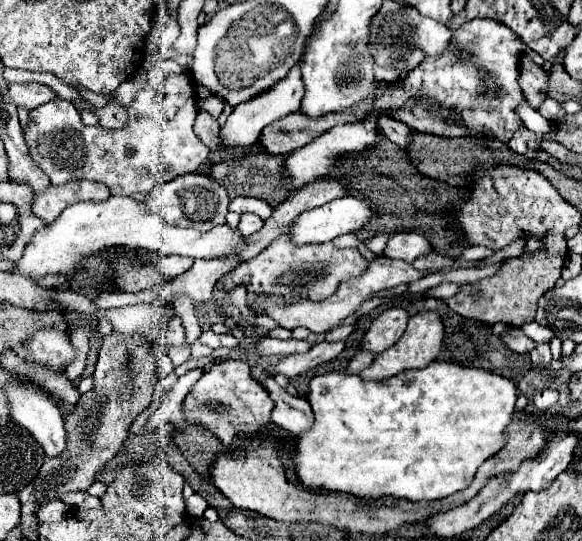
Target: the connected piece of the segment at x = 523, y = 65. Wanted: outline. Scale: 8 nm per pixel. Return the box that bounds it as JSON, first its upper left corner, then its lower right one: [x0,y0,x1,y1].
[519,55,547,109]

